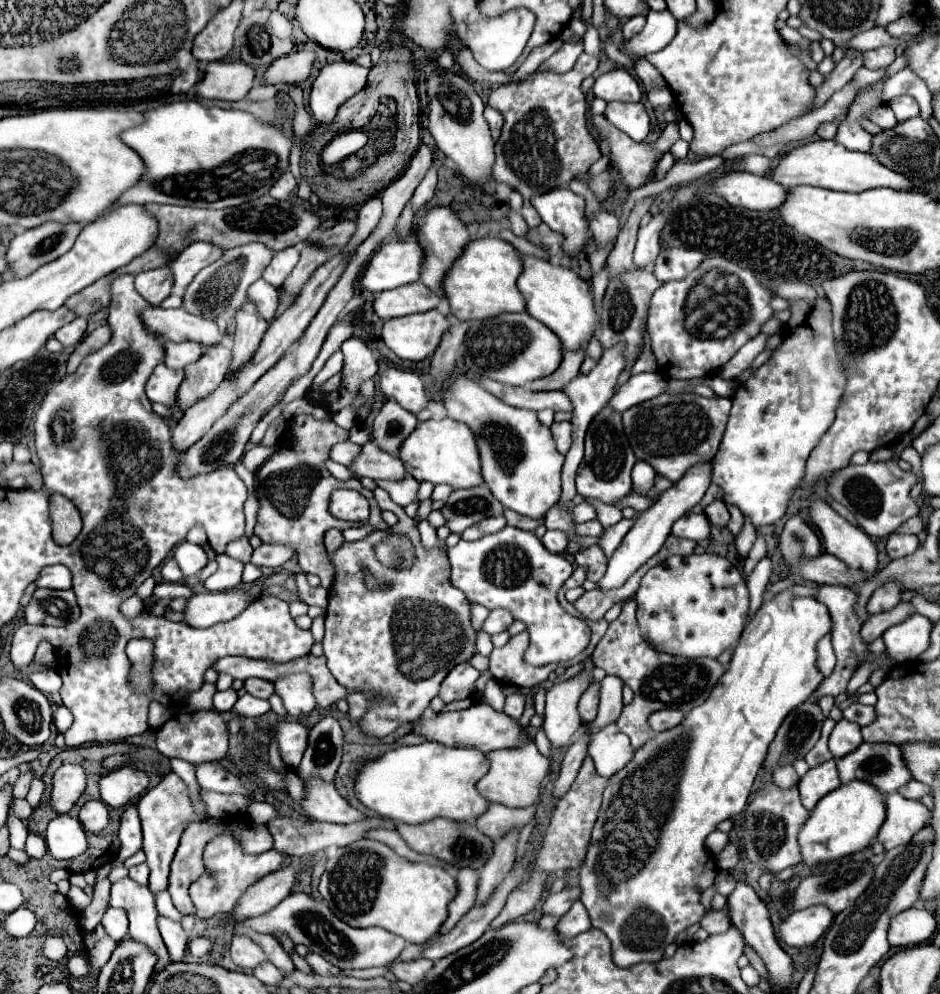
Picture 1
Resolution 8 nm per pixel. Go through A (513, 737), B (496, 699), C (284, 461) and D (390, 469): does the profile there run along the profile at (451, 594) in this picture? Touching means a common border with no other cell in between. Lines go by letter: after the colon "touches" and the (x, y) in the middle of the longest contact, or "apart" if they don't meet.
A: touches (421, 715)
B: apart
C: touches (331, 568)
D: apart

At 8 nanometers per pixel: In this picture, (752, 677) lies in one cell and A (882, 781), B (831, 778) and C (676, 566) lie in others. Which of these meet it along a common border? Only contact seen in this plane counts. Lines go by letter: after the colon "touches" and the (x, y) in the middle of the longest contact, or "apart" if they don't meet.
A: apart
B: apart
C: touches (741, 633)

